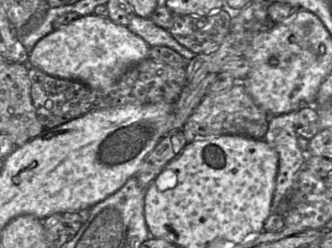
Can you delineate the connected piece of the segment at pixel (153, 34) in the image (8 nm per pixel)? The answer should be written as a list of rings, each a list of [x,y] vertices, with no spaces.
[[[135,16],[127,27],[131,32],[144,39],[150,47],[159,45],[170,47],[187,61],[190,61],[196,55],[180,45],[169,31],[155,25],[150,18]]]

